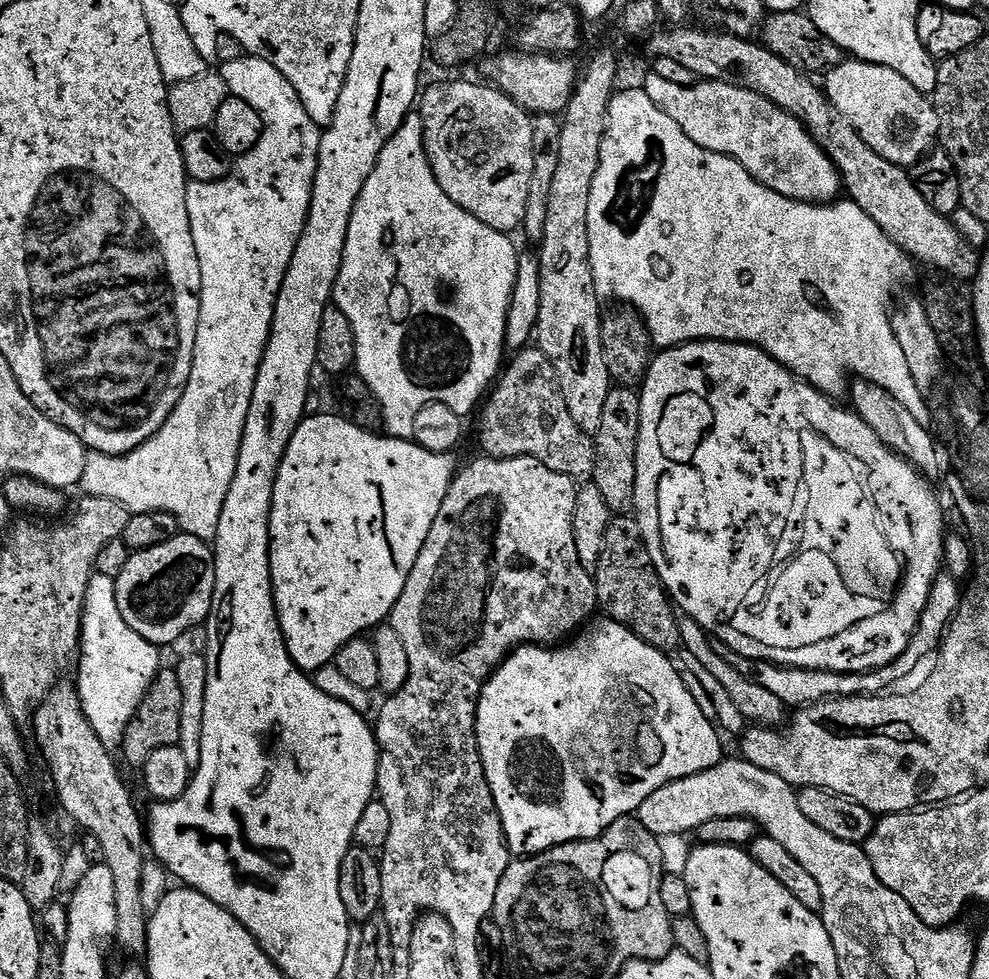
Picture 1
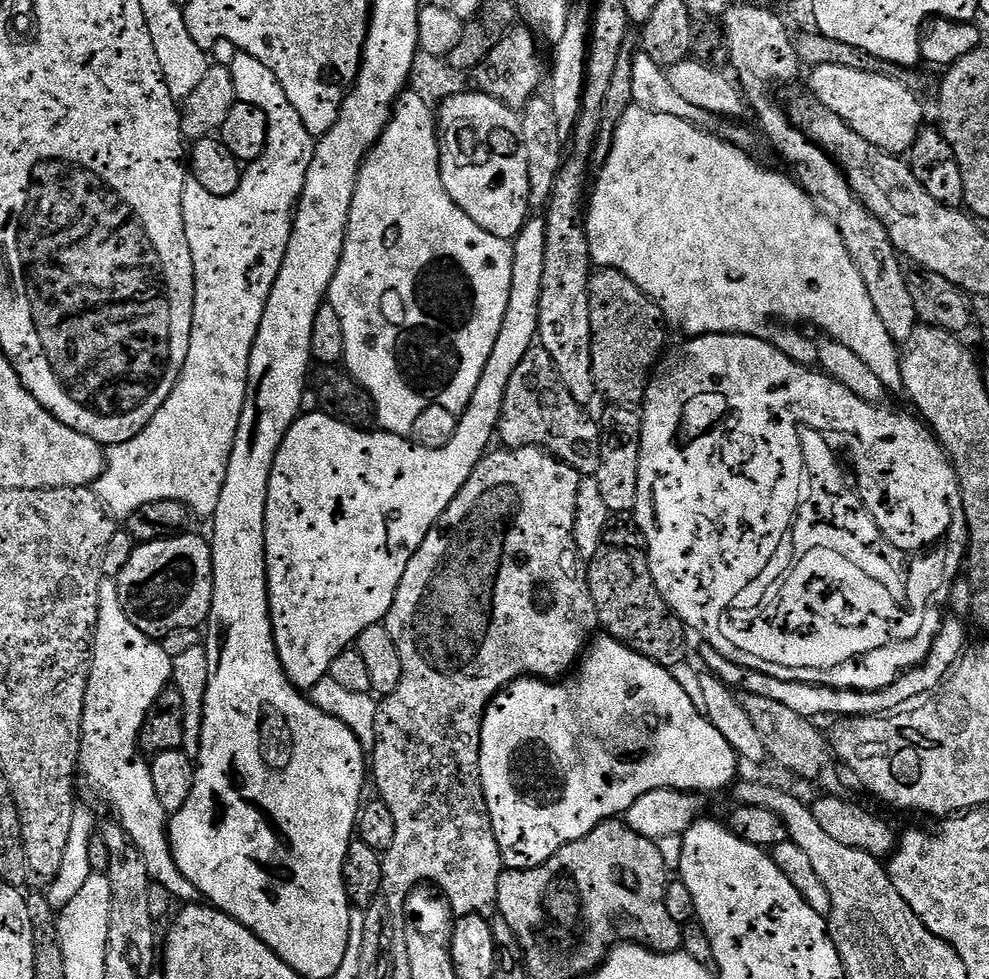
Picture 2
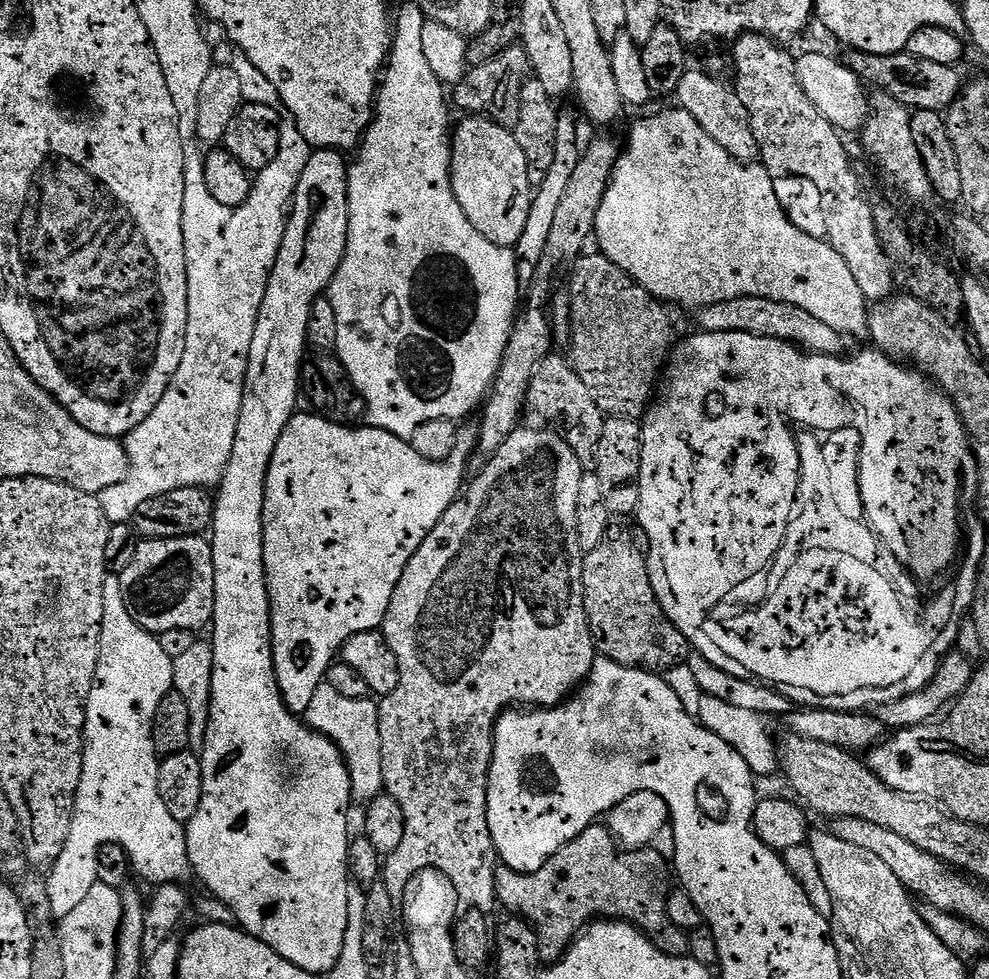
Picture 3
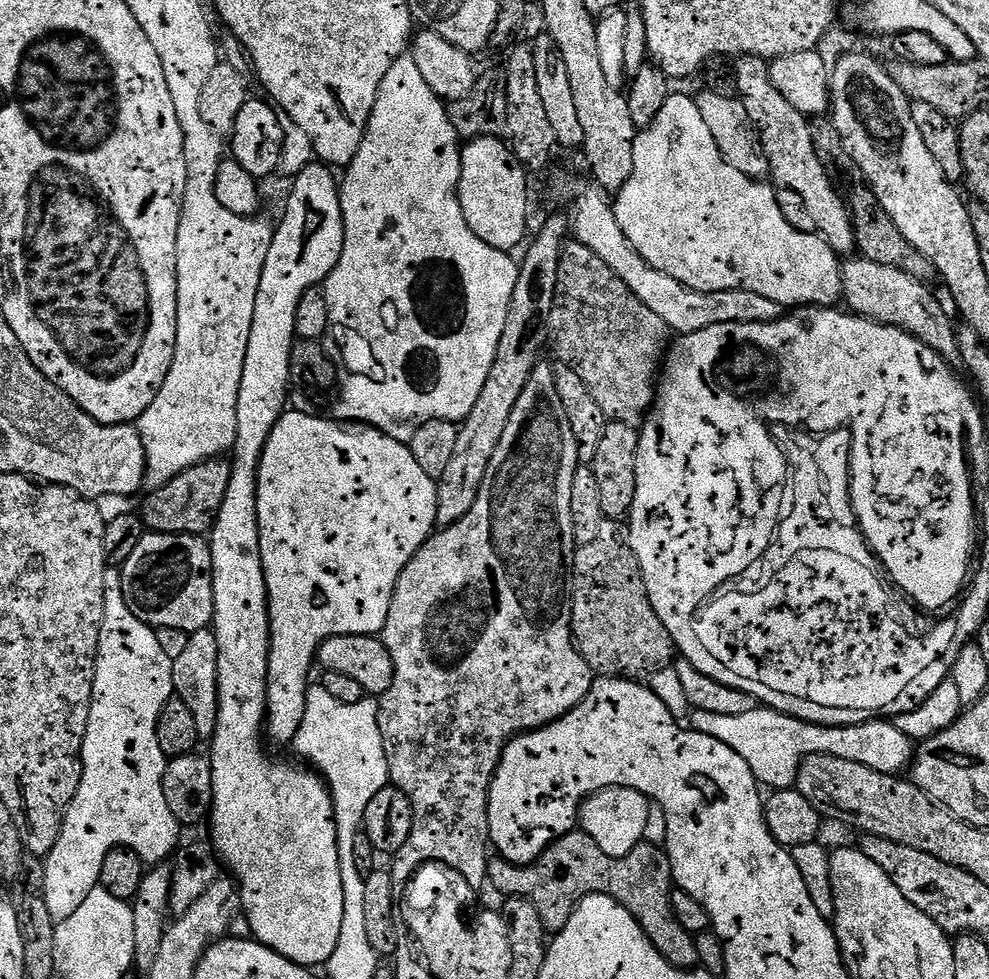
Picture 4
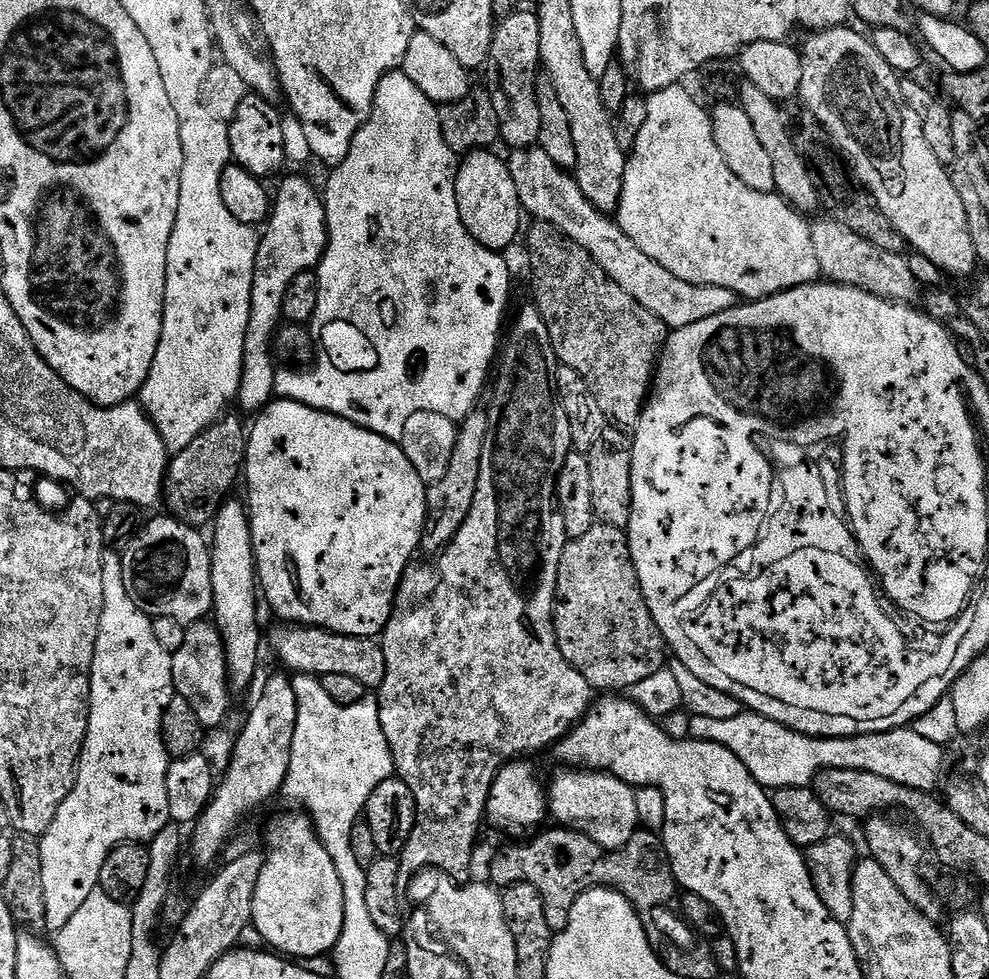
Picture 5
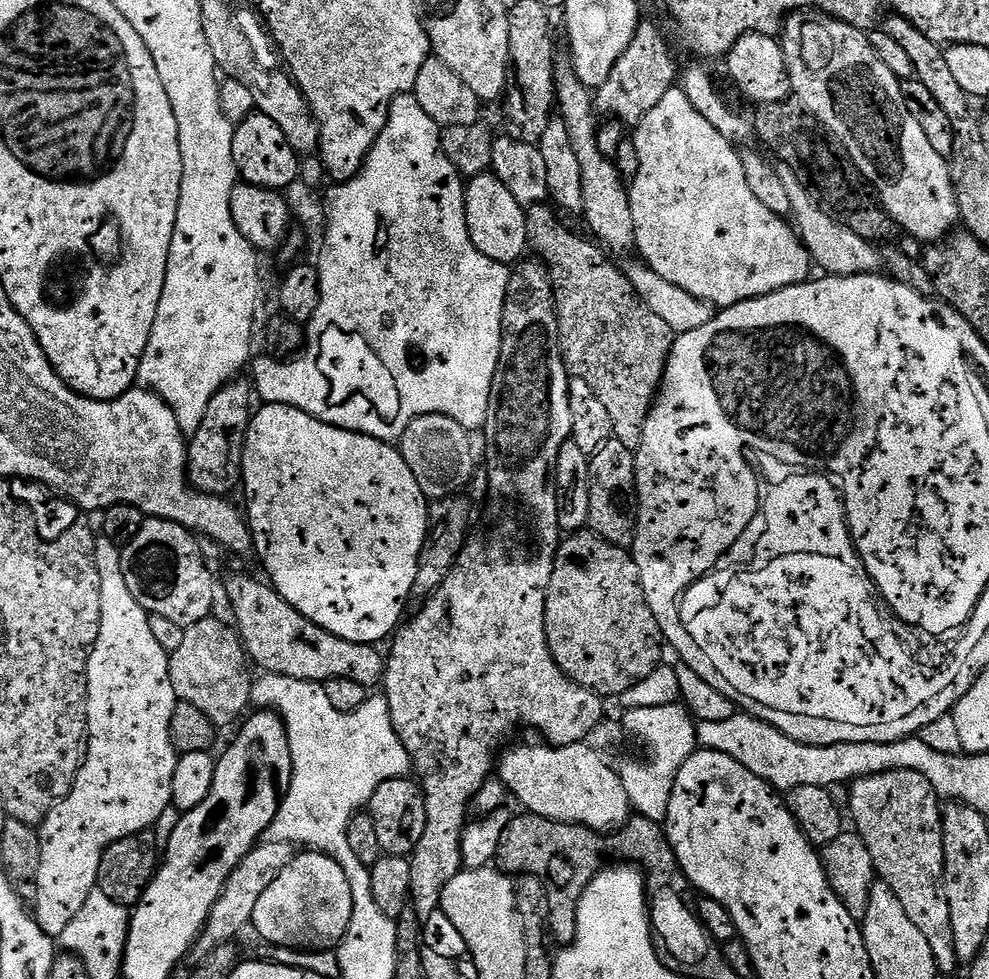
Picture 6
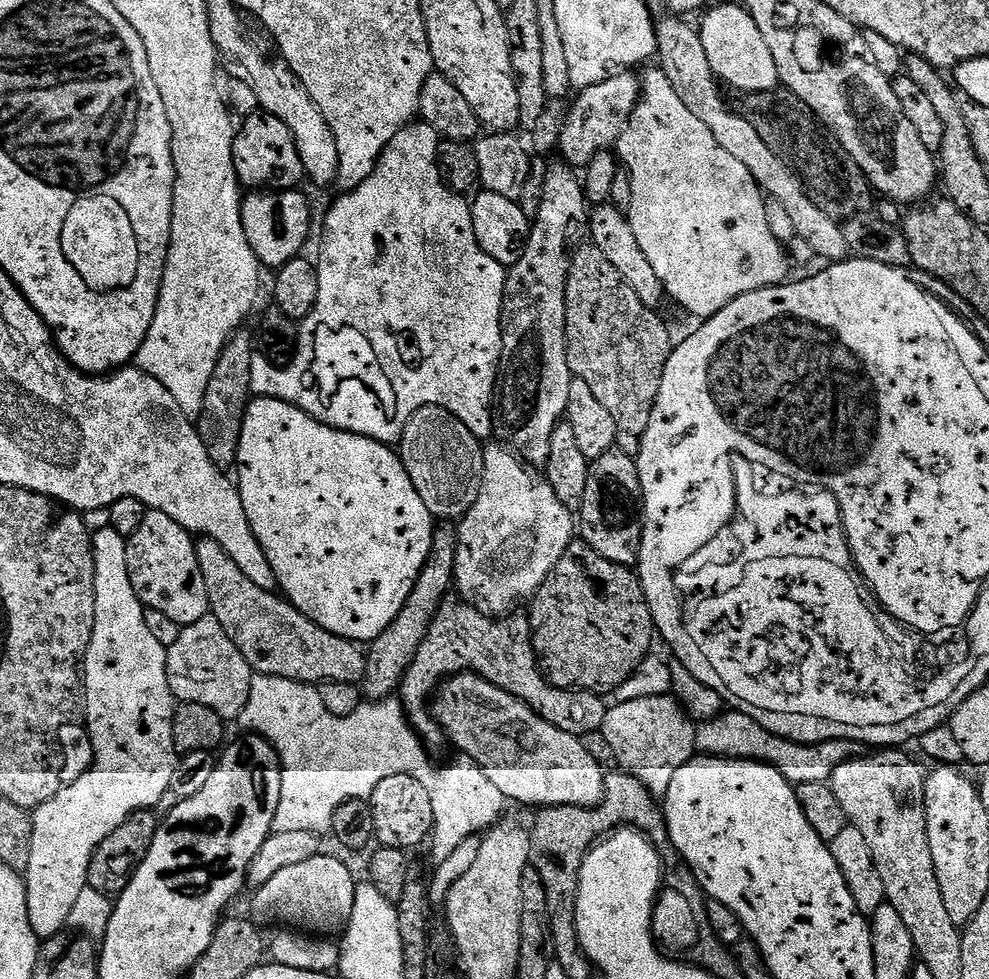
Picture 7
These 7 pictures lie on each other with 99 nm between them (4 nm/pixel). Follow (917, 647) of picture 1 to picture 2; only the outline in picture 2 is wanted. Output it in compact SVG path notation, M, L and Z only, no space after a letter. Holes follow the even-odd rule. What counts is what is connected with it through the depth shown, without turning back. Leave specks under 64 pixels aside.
M951 614L945 615L933 640L933 646L923 663L905 671L903 675L897 676L895 682L888 688L874 692L844 691L841 688L817 687L815 684L792 681L780 674L771 676L768 673L771 671L768 670L755 672L755 667L745 667L743 664L737 664L732 660L725 659L722 654L711 650L705 651L704 660L708 663L705 664L707 671L719 676L725 684L733 689L743 690L750 694L762 694L762 698L771 698L773 702L782 702L782 706L787 706L790 710L809 718L817 718L816 716L832 716L831 718L882 716L903 709L905 706L911 705L917 698L927 697L939 688L940 683L947 678L949 672L952 671L954 665L957 664L966 651L969 640L964 624L965 621L961 617Z

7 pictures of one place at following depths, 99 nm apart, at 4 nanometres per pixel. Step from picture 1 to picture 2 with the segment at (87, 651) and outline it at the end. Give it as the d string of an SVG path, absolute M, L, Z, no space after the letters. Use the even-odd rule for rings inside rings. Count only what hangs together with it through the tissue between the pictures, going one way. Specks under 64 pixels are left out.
M101 579L98 622L92 636L92 669L80 727L78 772L112 807L115 823L123 828L132 844L138 846L138 854L142 854L153 884L161 884L173 901L186 905L197 903L201 899L200 891L174 862L168 841L170 816L162 810L162 802L158 802L152 769L140 746L144 720L156 705L156 699L169 687L171 678L172 657L166 654L163 643L138 630L138 626L126 618L126 610L122 610L122 602L118 602L115 579Z

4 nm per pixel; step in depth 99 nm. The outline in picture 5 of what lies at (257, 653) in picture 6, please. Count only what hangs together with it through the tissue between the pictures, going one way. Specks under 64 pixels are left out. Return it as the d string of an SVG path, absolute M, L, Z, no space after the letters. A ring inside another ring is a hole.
M280 626L272 632L272 648L276 656L289 668L289 673L315 676L346 674L362 682L366 690L379 690L386 678L386 654L379 639L367 636L343 636L311 626Z

